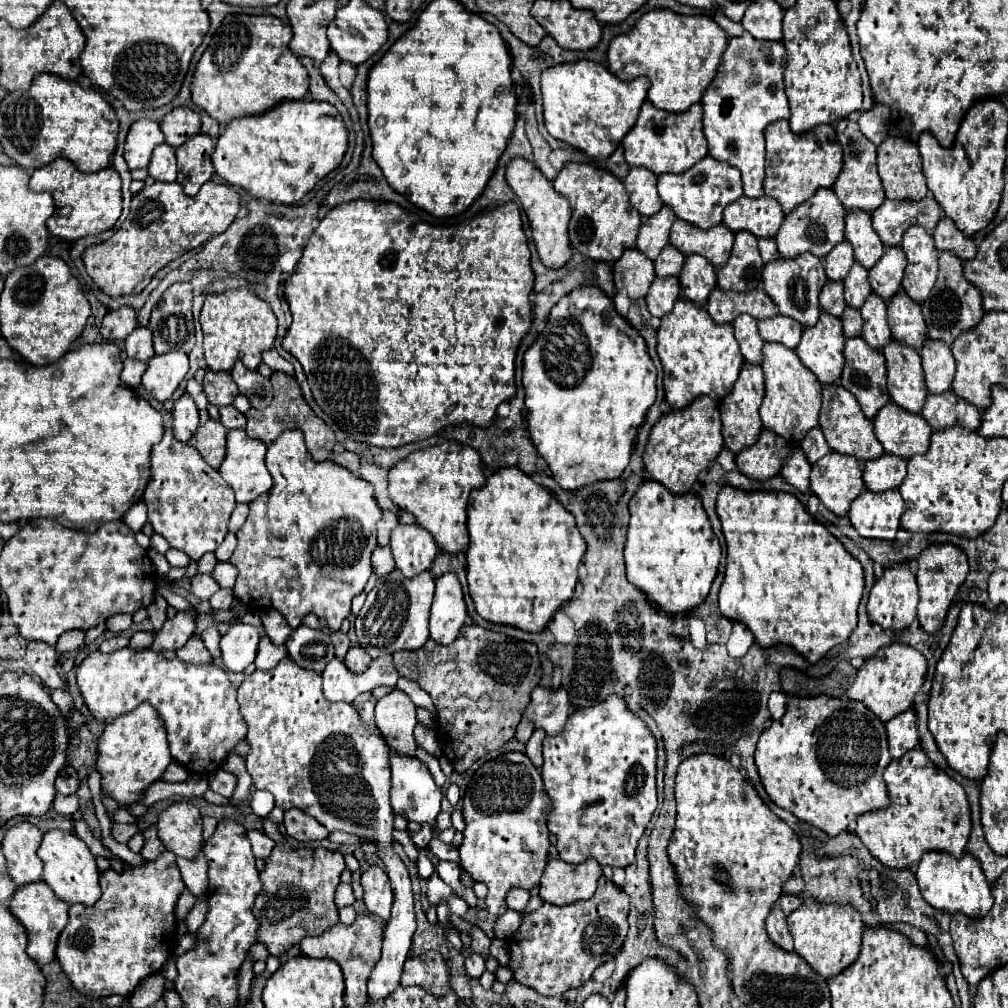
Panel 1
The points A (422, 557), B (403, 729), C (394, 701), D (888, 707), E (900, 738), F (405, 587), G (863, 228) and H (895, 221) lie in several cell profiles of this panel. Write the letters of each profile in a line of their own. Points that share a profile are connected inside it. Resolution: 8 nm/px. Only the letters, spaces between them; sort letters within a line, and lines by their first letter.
A
B C
D
E
F
G
H

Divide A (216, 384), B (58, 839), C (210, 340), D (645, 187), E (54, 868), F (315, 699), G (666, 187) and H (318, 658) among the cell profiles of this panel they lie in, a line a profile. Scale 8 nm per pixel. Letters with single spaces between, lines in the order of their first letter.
A
B E
C
D
F
G
H

